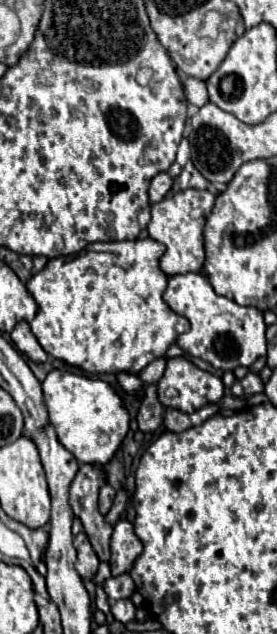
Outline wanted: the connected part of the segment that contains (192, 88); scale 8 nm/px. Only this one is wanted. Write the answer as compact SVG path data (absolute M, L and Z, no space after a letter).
M188 77L184 89L186 89L186 97L188 97L190 103L202 107L208 101L208 91L206 91L206 83L204 81L194 79L194 77Z

